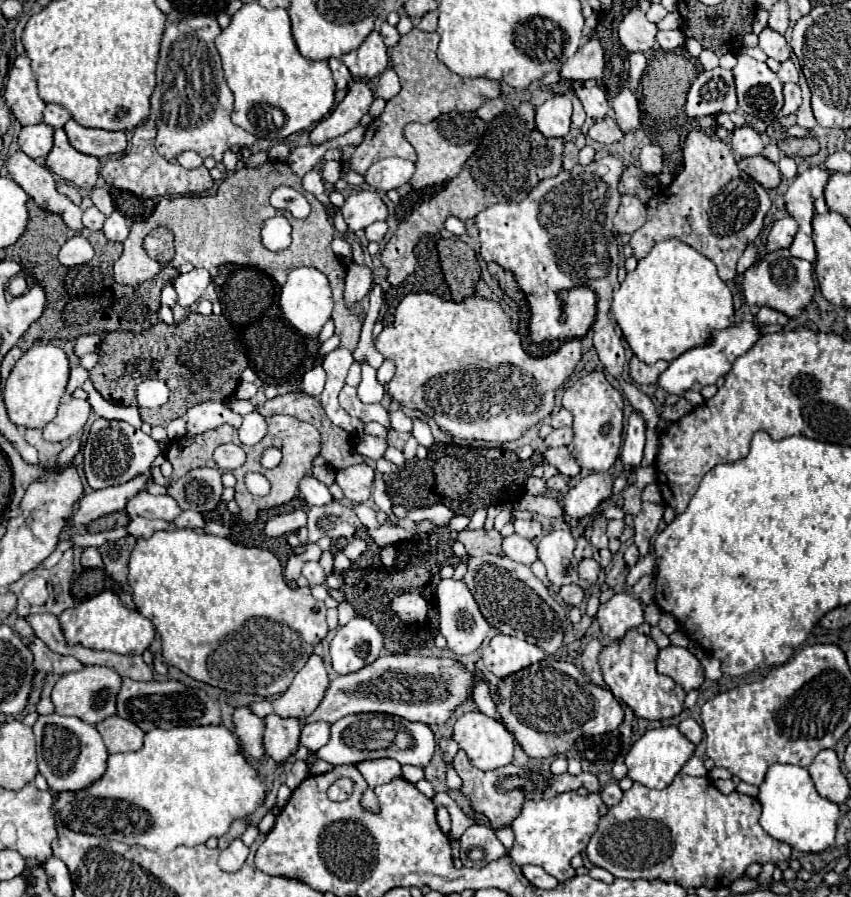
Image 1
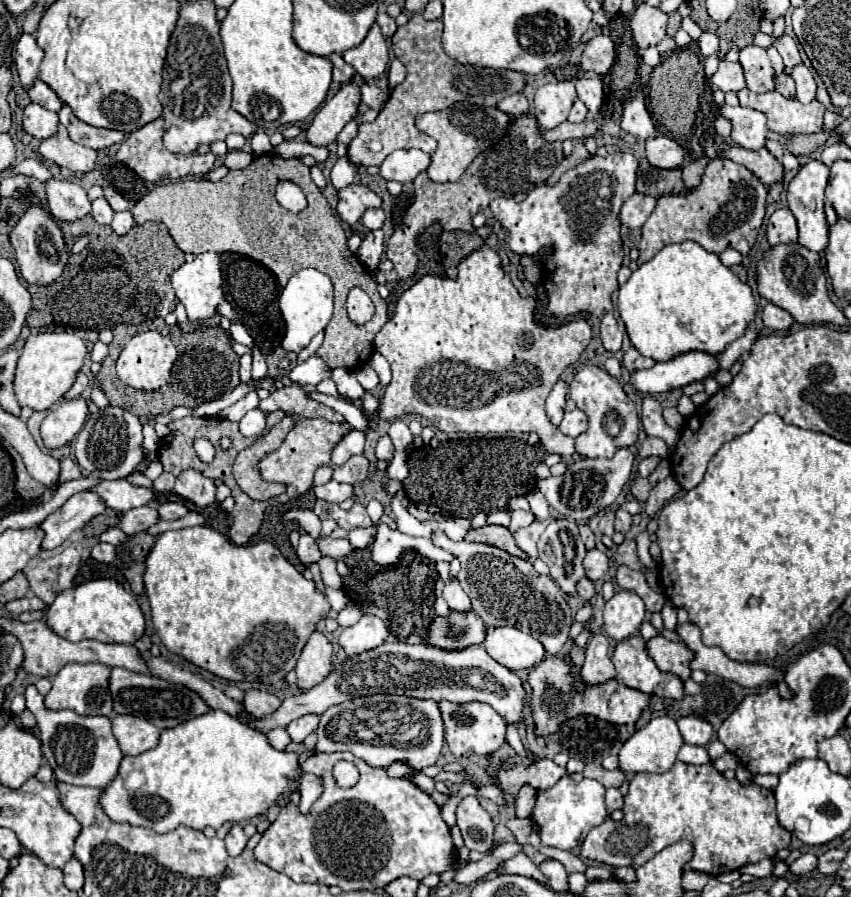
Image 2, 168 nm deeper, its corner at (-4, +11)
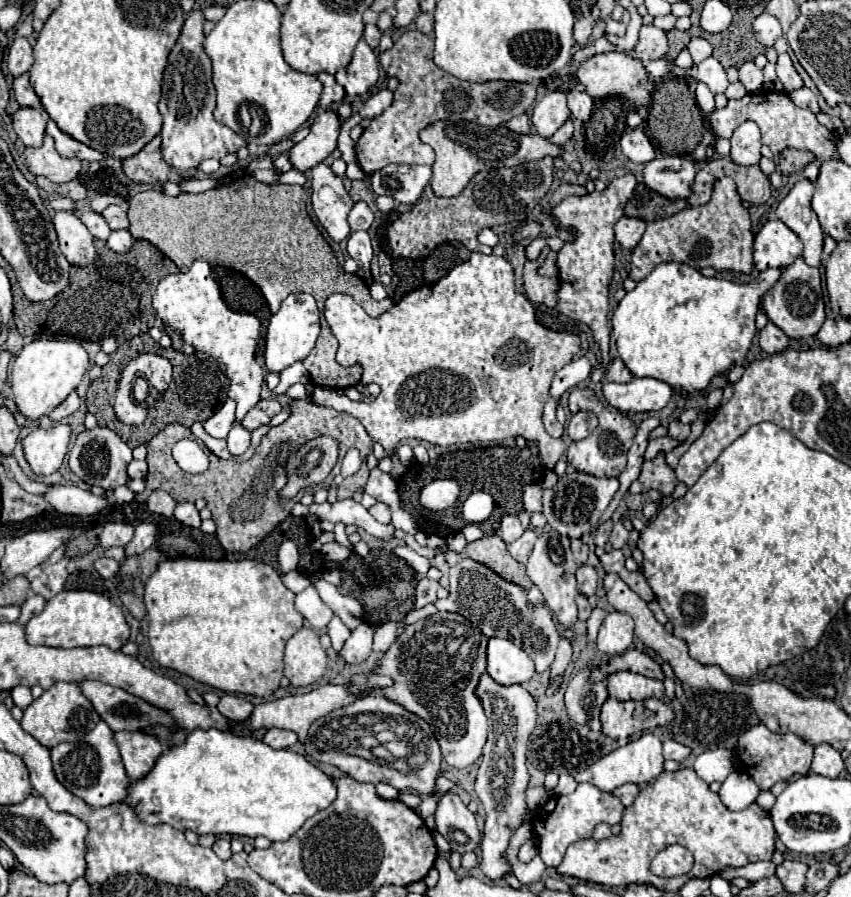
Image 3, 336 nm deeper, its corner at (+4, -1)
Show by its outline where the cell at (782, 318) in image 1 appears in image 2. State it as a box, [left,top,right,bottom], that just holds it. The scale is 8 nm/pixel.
[763,304,795,332]

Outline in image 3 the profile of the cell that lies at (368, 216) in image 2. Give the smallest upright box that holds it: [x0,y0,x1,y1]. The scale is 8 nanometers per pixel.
[349,202,373,230]

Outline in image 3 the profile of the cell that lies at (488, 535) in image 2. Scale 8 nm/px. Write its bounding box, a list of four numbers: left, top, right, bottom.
[445,536,531,590]

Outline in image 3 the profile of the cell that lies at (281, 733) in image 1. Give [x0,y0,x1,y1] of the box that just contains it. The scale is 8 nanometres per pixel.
[217,694,255,720]

